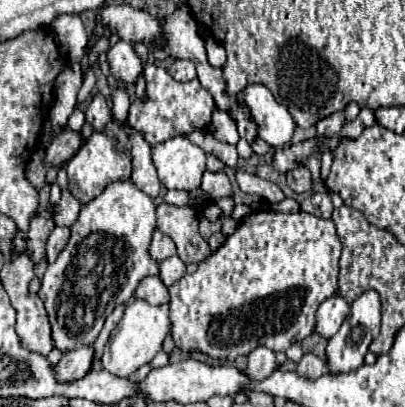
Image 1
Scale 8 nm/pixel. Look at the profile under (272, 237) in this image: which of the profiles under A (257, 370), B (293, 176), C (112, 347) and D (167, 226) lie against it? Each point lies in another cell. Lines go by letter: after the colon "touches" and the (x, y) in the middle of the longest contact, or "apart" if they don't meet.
A: touches (262, 345)
B: apart
C: touches (169, 317)
D: touches (205, 258)

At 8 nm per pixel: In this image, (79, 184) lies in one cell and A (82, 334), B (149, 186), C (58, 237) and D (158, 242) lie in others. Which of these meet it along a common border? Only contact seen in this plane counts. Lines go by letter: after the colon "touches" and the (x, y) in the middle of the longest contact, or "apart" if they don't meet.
A: touches (104, 189)
B: touches (131, 167)
C: apart
D: apart

